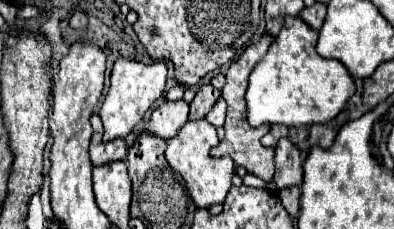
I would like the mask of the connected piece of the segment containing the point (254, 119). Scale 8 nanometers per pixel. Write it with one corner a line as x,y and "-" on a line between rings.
286,17
282,31
270,45
264,59
250,73
246,91
248,123
260,127
264,123
280,123
288,129
300,125
326,123
334,119
356,91
348,69
340,61
324,59
316,53
318,33
300,17

